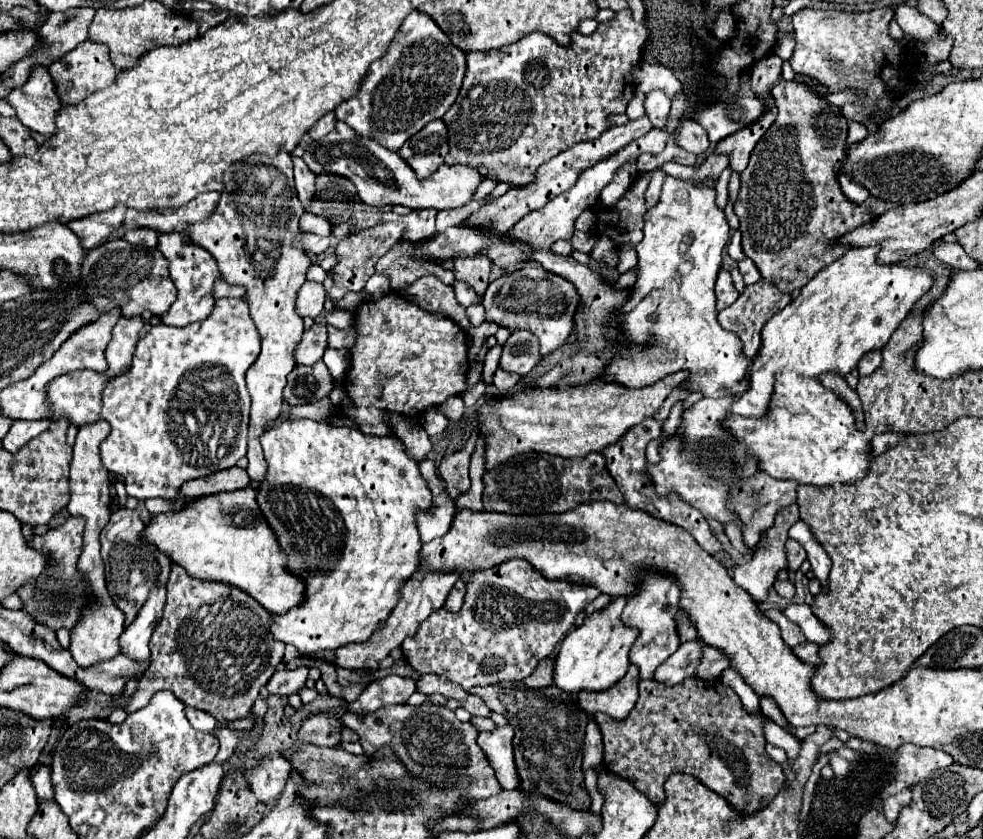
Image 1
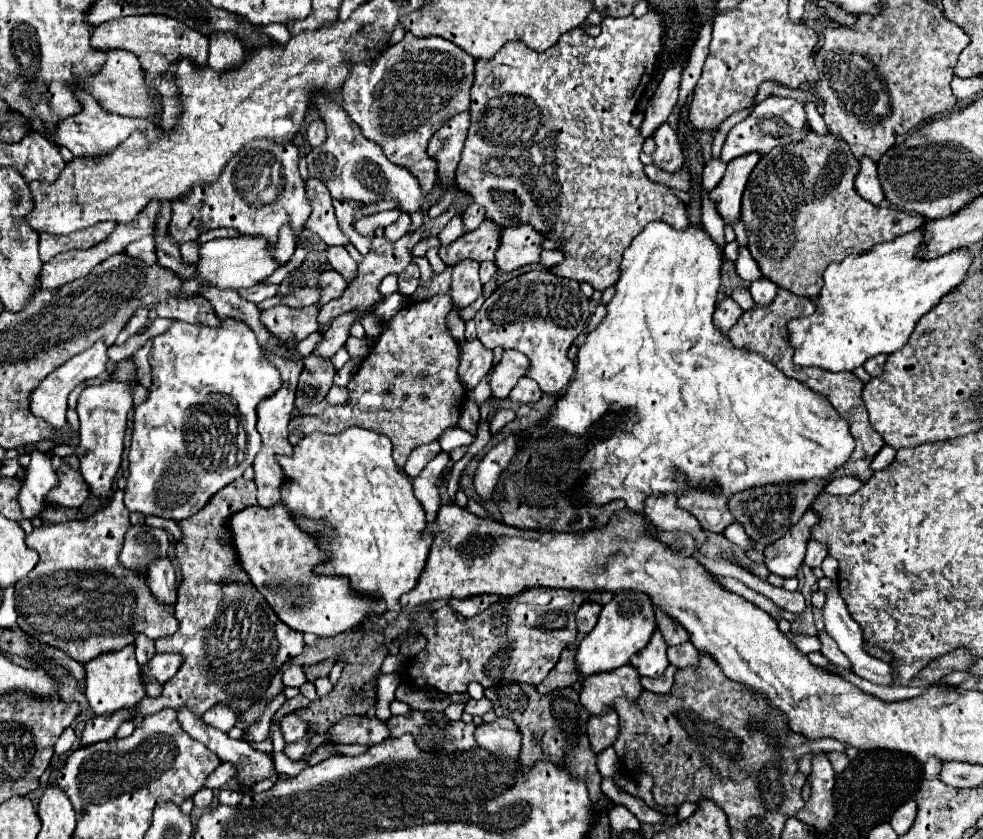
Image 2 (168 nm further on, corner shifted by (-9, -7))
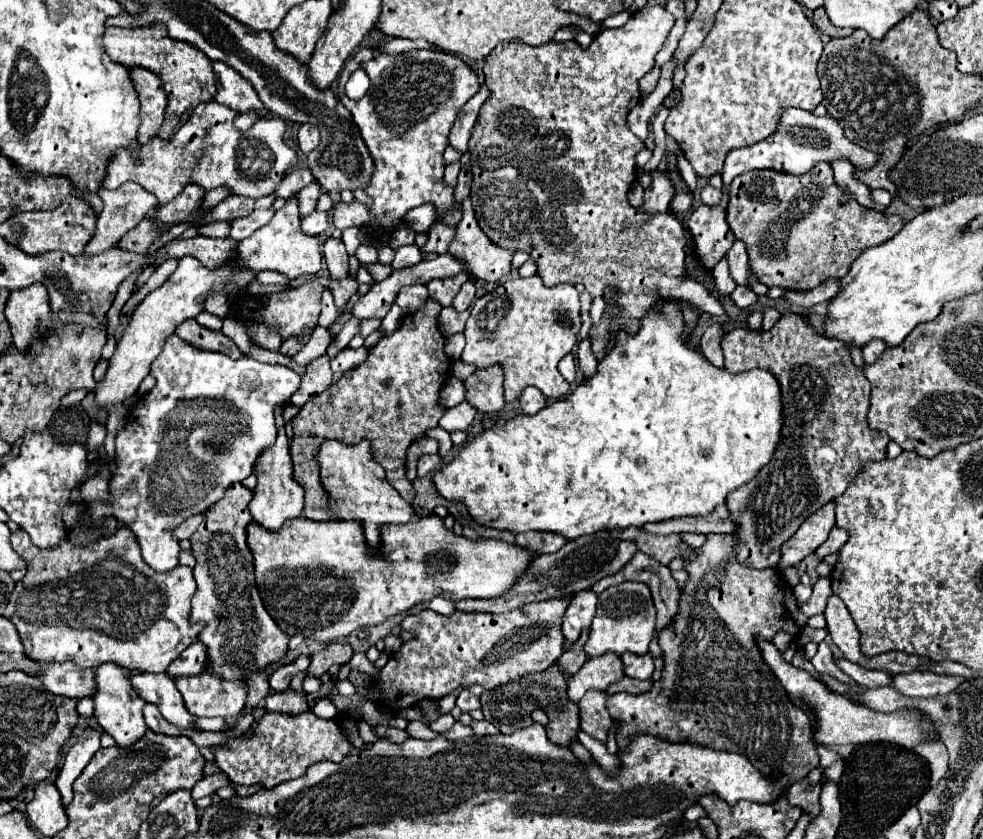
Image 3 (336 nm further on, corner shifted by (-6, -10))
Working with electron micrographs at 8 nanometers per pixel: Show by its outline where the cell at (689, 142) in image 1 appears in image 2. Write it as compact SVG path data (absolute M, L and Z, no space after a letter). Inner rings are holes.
M715 158L705 164L705 168L703 168L703 188L705 190L711 192L719 184L719 180L725 174L725 166L727 164L723 164L723 160L715 160Z

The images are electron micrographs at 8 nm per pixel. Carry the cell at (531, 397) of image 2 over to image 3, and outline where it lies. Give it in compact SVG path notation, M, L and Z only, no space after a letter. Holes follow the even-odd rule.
M526 387L522 393L520 393L520 409L522 413L528 413L528 415L534 415L538 413L542 407L546 407L546 397L536 389L536 387Z

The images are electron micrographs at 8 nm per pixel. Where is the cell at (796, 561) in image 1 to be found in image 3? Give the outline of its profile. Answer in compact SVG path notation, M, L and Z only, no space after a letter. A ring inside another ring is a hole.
M834 527L834 529L830 531L830 537L828 537L828 539L814 551L814 555L816 555L818 559L824 559L826 555L836 553L846 541L848 541L848 533L842 531L842 529L838 529L838 527Z

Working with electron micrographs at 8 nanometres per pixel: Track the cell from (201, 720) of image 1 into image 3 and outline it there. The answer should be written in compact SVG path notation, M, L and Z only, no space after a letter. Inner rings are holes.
M192 675L174 679L186 709L196 717L234 719L246 703L246 685L224 681L214 675Z

